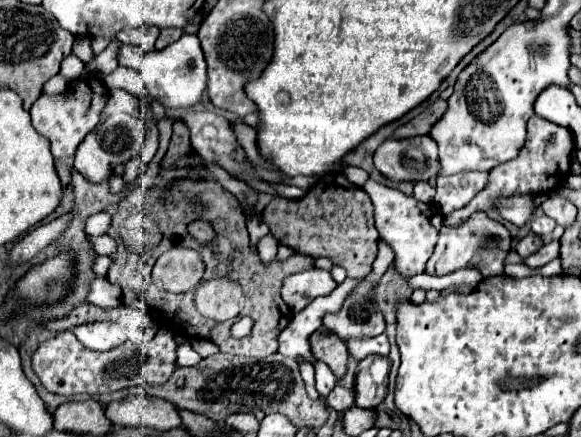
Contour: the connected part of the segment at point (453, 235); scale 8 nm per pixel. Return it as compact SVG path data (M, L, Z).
M476 212L476 214L472 214L472 218L468 218L468 222L464 222L458 228L440 230L440 238L438 238L432 258L426 264L426 272L444 276L444 274L456 272L460 268L478 264L478 270L484 274L484 278L490 276L490 270L492 270L492 276L498 276L504 272L504 258L510 252L510 242L512 242L510 232L502 224L490 220L484 212Z

